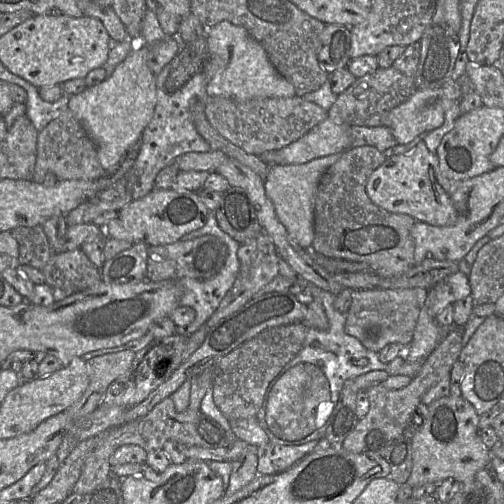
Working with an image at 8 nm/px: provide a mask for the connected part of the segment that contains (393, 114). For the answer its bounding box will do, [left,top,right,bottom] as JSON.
[390,88,457,144]

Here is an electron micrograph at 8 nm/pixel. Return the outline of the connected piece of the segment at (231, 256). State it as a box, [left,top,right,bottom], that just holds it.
[177,210,241,335]

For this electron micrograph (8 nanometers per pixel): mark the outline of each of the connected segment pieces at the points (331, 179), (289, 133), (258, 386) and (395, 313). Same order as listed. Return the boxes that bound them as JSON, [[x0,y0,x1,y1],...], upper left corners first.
[[309,146,416,278],[204,95,327,156],[212,322,306,419],[344,287,428,353]]

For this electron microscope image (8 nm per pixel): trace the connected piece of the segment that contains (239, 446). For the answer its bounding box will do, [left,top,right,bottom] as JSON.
[225,439,258,495]

